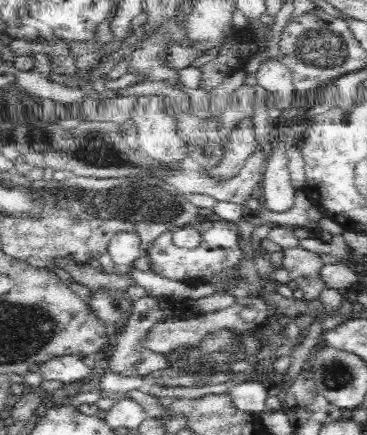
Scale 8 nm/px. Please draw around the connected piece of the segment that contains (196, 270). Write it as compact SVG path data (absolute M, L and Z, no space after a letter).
M203 218L185 227L189 226L201 234L201 245L191 250L176 247L172 237L178 229L171 229L155 239L149 249L143 251L143 255L147 255L148 258L149 270L161 277L183 283L221 286L219 290L225 295L232 295L235 287L246 286L247 281L244 282L244 277L238 274L239 266L245 258L243 250L239 247L238 226Z

